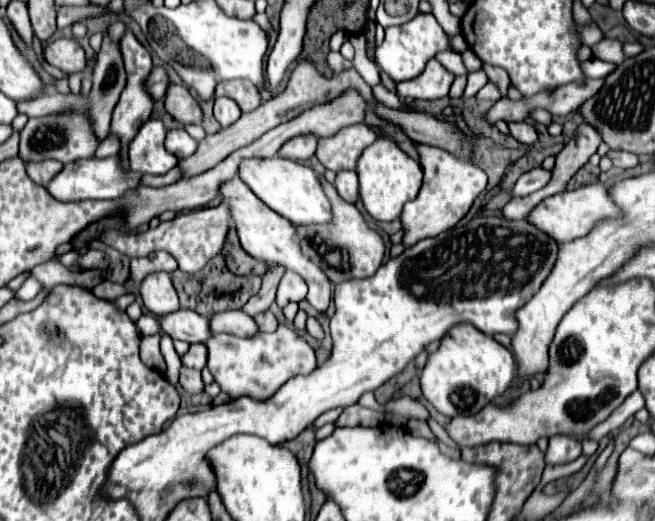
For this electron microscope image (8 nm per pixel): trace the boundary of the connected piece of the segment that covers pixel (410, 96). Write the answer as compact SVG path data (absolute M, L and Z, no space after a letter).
M432 58L420 76L396 84L396 94L402 100L436 100L448 96L452 80L454 76L444 72L440 62Z

